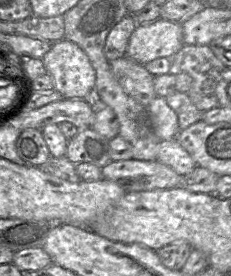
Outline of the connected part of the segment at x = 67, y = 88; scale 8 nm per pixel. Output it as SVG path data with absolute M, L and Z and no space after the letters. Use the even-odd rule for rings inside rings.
M62 39L52 44L51 49L42 58L46 73L54 81L54 89L66 99L93 99L96 74L85 52L75 43Z

